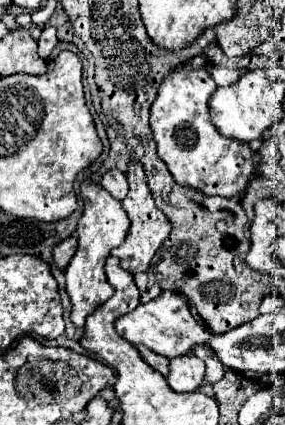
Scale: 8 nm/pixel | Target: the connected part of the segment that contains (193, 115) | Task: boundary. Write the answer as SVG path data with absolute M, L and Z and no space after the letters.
M189 63L175 69L161 83L157 99L151 107L151 129L157 143L157 153L165 161L173 179L183 187L193 187L203 195L237 197L241 195L253 173L253 151L247 143L223 139L209 119L209 99L217 85L207 69L193 69Z

